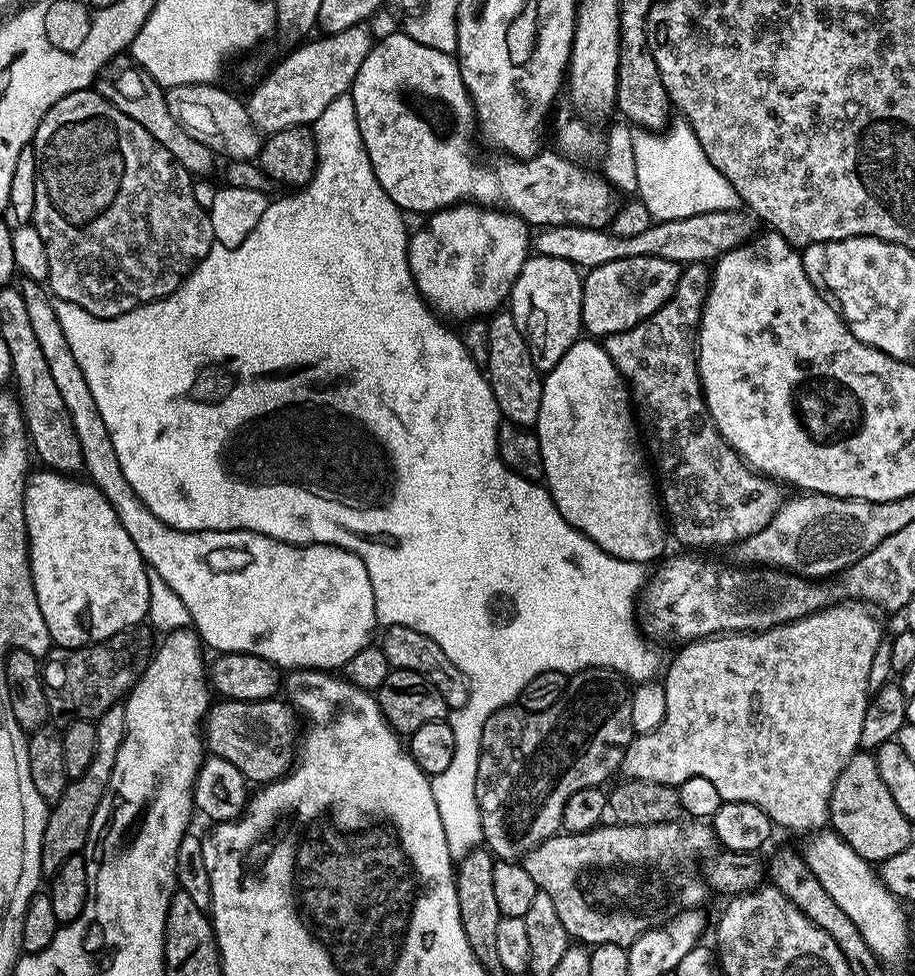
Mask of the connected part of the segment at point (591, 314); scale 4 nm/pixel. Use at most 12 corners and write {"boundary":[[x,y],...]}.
{"boundary":[[639,256],[587,269],[582,328],[603,338],[650,319],[682,268]]}

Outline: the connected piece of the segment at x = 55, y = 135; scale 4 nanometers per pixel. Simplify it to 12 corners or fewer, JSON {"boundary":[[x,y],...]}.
{"boundary":[[99,91],[37,126],[46,288],[100,319],[211,250],[193,177]]}

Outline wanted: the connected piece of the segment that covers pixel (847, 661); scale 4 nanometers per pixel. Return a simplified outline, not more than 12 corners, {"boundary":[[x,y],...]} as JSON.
{"boundary":[[873,605],[685,643],[629,780],[829,823]]}

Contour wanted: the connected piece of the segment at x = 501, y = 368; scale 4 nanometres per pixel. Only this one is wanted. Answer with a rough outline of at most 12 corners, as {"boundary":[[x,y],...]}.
{"boundary":[[511,311],[488,320],[486,375],[501,417],[532,428],[542,374]]}

